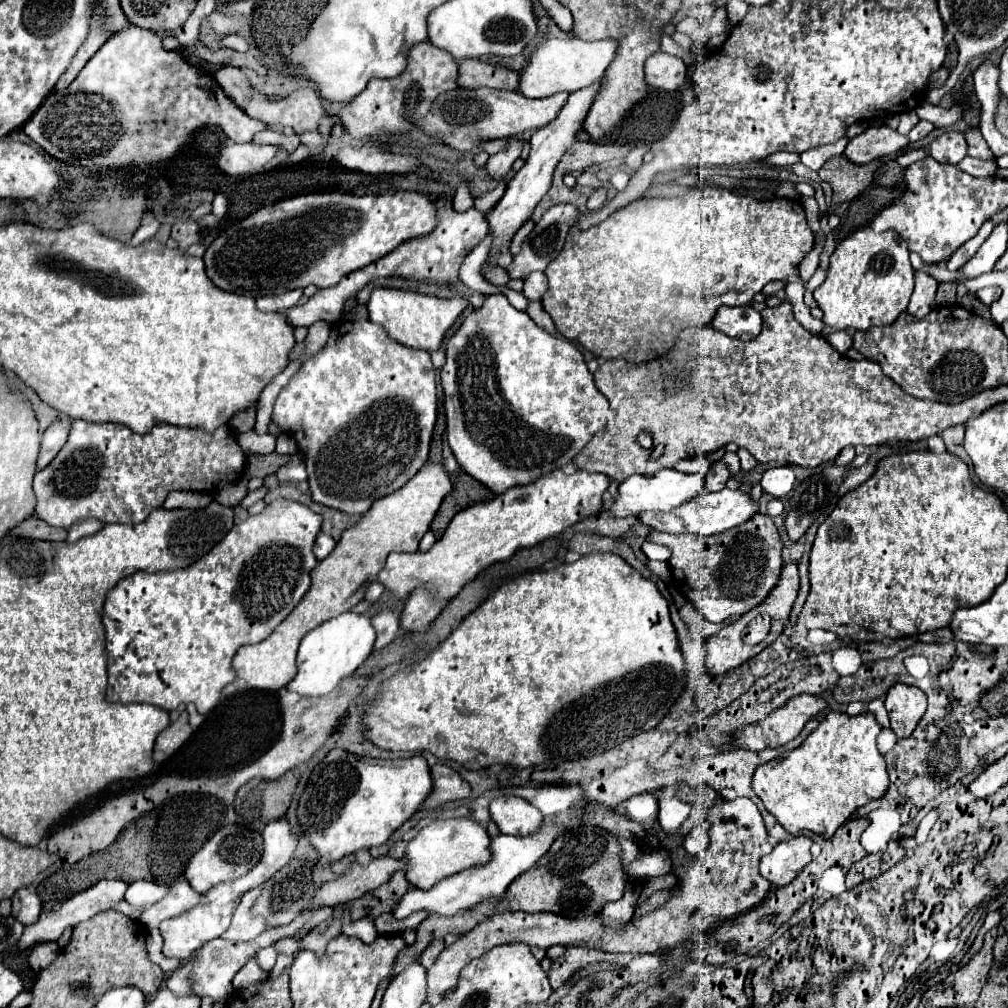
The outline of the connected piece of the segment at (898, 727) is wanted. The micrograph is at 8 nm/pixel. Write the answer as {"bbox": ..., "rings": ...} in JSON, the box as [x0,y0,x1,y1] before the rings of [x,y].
{"bbox":[885,685,927,737],"rings":[[[893,685],[885,697],[891,729],[897,737],[909,737],[927,711],[927,697],[921,689],[909,685]]]}

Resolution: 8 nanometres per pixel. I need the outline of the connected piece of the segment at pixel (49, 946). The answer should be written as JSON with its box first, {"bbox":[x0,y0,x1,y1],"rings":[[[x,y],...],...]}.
{"bbox":[28,941,59,971],"rings":[[[55,941],[38,943],[38,946],[32,948],[28,963],[30,968],[35,971],[41,971],[56,959],[59,953],[59,945]]]}

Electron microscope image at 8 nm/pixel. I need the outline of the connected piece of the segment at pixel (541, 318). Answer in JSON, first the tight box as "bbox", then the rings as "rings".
{"bbox":[527,301,557,335],"rings":[[[531,301],[529,307],[527,307],[527,313],[531,315],[531,319],[533,319],[543,331],[547,331],[547,333],[551,333],[551,335],[557,335],[557,329],[555,329],[553,321],[551,321],[549,315],[543,311],[543,307],[541,307],[539,301]]]}

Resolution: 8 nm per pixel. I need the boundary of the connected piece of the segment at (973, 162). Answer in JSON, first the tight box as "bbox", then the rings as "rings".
{"bbox":[957,157,997,177],"rings":[[[965,157],[957,167],[969,175],[975,175],[975,177],[991,177],[991,175],[995,175],[995,165],[997,165],[995,159],[979,161],[973,157]]]}

